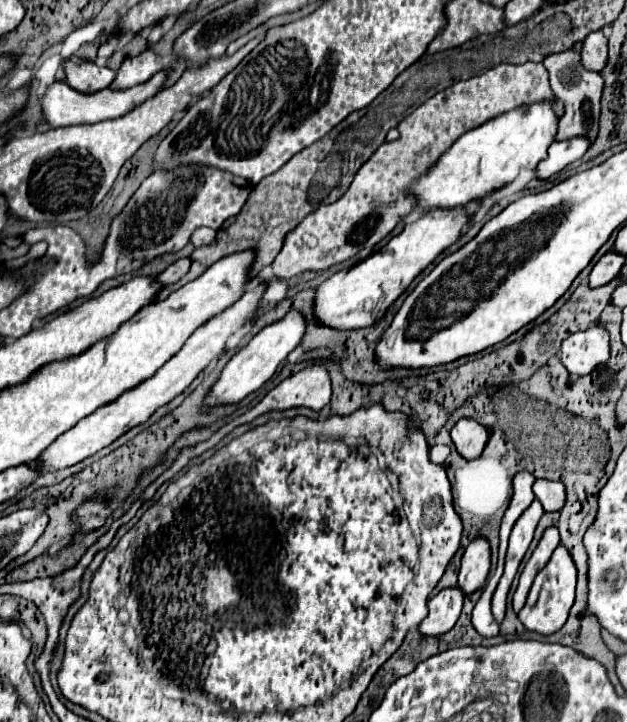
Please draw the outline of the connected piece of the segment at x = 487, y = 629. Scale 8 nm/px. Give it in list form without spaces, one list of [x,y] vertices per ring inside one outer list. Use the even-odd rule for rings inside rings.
[[[494,573],[488,579],[488,585],[484,587],[484,591],[480,595],[480,601],[476,603],[476,607],[472,611],[472,625],[476,627],[476,631],[482,637],[496,637],[498,631],[500,631],[500,625],[496,623],[496,619],[494,619],[494,615],[490,611],[490,599],[492,599],[492,593],[496,589],[498,577],[500,577],[500,573]]]

